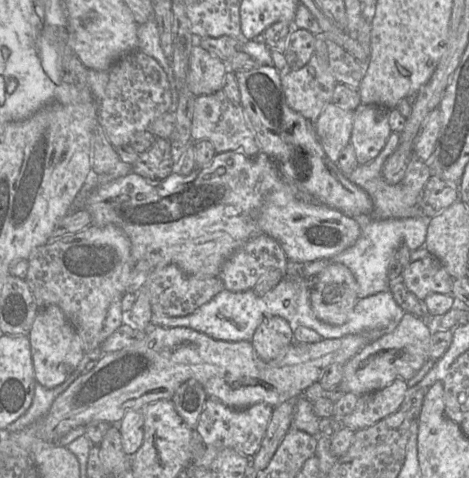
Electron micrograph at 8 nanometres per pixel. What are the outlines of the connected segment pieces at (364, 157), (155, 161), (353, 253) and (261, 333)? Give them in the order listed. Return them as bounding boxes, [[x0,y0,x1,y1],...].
[[350,103,391,164],[131,137,173,183],[324,216,431,299],[251,316,294,362]]

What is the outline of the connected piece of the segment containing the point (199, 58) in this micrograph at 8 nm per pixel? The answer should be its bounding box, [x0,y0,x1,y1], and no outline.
[188,42,227,97]

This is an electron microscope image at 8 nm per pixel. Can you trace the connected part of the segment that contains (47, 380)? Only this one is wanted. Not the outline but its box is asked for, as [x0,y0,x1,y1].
[28,305,85,388]

